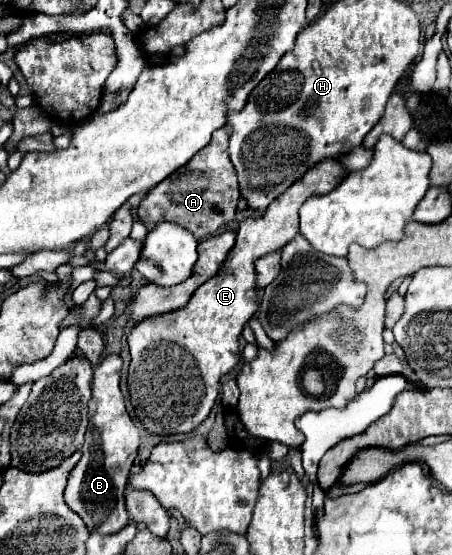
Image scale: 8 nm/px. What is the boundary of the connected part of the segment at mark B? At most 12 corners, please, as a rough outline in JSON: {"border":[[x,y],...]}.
{"border":[[122,358],[94,368],[82,458],[66,504],[90,532],[130,522],[124,488],[140,436]]}

